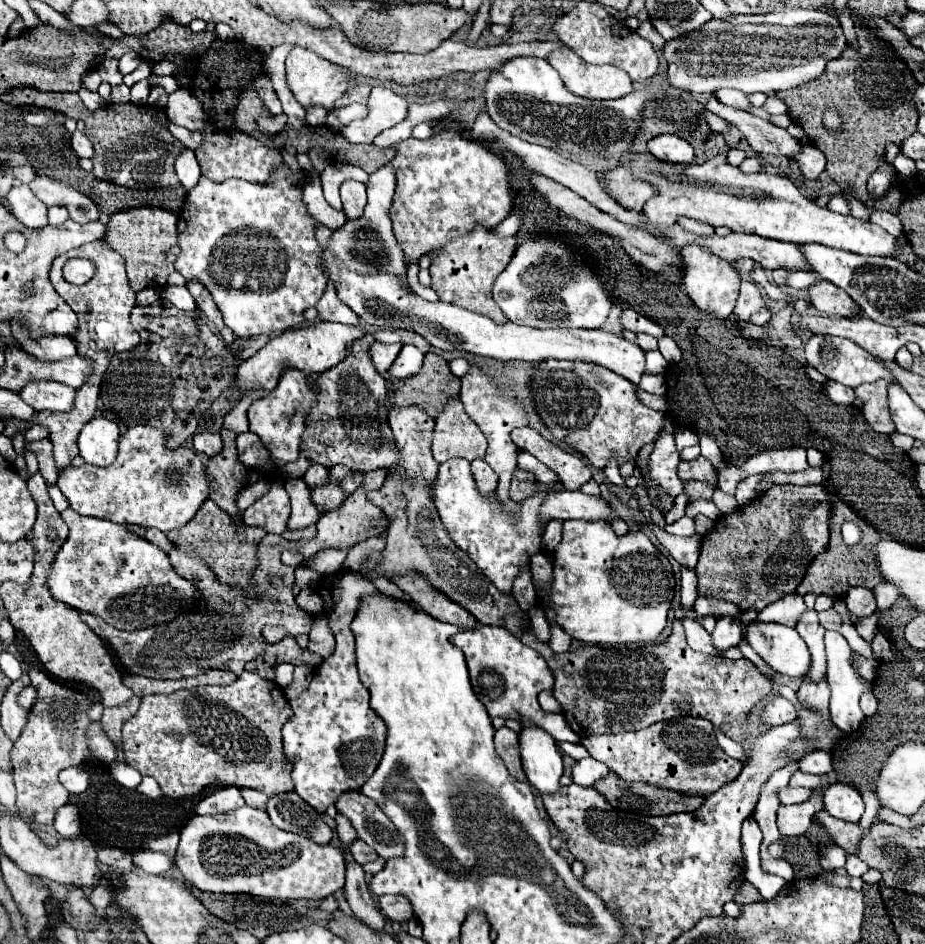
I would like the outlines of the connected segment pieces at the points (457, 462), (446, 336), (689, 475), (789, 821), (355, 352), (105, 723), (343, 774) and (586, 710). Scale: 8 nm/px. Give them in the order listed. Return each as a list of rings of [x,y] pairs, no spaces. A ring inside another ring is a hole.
[[[519,453],[519,469],[525,469],[535,475],[535,493],[519,503],[519,511],[511,513],[507,507],[493,495],[481,495],[477,483],[471,473],[471,463],[465,459],[449,459],[439,465],[437,483],[435,483],[435,505],[439,517],[449,529],[453,541],[475,561],[475,565],[493,581],[499,591],[511,593],[513,581],[517,579],[519,571],[529,565],[531,557],[541,551],[541,505],[549,493],[559,491],[559,477],[553,469],[539,463],[529,453]]]
[[[391,163],[385,171],[379,169],[369,175],[366,185],[367,203],[359,219],[347,223],[331,233],[329,247],[323,249],[319,267],[335,283],[339,299],[351,307],[365,325],[401,327],[423,335],[433,347],[459,349],[473,355],[495,357],[503,361],[543,361],[543,359],[571,359],[583,363],[597,363],[631,383],[639,383],[645,367],[643,349],[629,343],[621,335],[601,329],[533,329],[515,323],[497,325],[483,315],[465,311],[451,303],[429,303],[407,287],[407,263],[401,243],[395,239],[389,219],[391,199],[395,191],[395,169]]]
[[[697,457],[695,461],[689,461],[689,463],[681,461],[677,471],[679,471],[679,477],[683,481],[697,479],[697,481],[703,481],[709,485],[717,485],[717,469],[705,457]]]
[[[829,771],[823,775],[823,785],[813,789],[813,795],[805,801],[805,803],[797,803],[797,805],[781,805],[777,811],[777,827],[781,831],[783,837],[789,835],[803,835],[805,827],[809,827],[813,813],[823,809],[823,795],[825,791],[837,783],[837,775],[835,771]]]
[[[371,333],[365,339],[353,343],[351,353],[333,369],[319,375],[321,393],[317,403],[317,415],[321,415],[321,423],[309,431],[309,439],[305,439],[305,447],[301,447],[301,459],[279,469],[277,483],[283,485],[287,479],[303,477],[307,467],[313,463],[321,463],[325,467],[347,465],[353,471],[375,471],[385,469],[391,471],[399,467],[401,453],[397,451],[393,431],[387,423],[387,381],[375,369],[369,347],[375,343]]]
[[[133,697],[129,699],[127,703],[123,705],[117,705],[117,707],[107,707],[103,711],[103,717],[101,717],[101,727],[105,731],[105,735],[119,747],[123,747],[123,741],[121,741],[121,727],[125,721],[129,721],[135,713],[137,713],[137,707],[139,707],[141,699]]]
[[[337,573],[331,577],[323,577],[323,581],[317,585],[317,593],[325,599],[325,611],[331,623],[329,627],[337,639],[337,647],[333,655],[319,665],[309,689],[305,689],[297,699],[289,699],[293,717],[283,725],[283,751],[285,757],[293,763],[291,781],[295,785],[295,793],[317,813],[325,813],[327,807],[337,801],[337,795],[347,789],[359,789],[373,775],[381,759],[381,751],[385,747],[385,725],[381,723],[381,719],[377,719],[377,715],[373,715],[369,707],[369,691],[359,681],[355,661],[355,635],[349,627],[359,611],[361,597],[377,595],[379,591],[373,583],[365,583],[359,573]]]
[[[673,621],[673,631],[667,637],[665,643],[651,643],[643,645],[635,651],[629,649],[601,649],[601,647],[579,647],[575,651],[567,653],[555,653],[549,643],[543,643],[535,637],[533,629],[527,627],[519,633],[519,639],[535,647],[551,667],[555,675],[553,685],[553,697],[563,707],[563,715],[569,723],[569,727],[575,729],[577,735],[601,735],[601,733],[621,733],[621,731],[635,731],[645,729],[647,725],[653,725],[657,721],[673,719],[673,717],[701,717],[711,721],[717,729],[721,729],[727,737],[741,743],[743,741],[743,725],[745,715],[771,693],[773,681],[767,679],[749,659],[725,659],[725,657],[711,657],[705,653],[693,651],[687,641],[681,627],[681,621]]]

